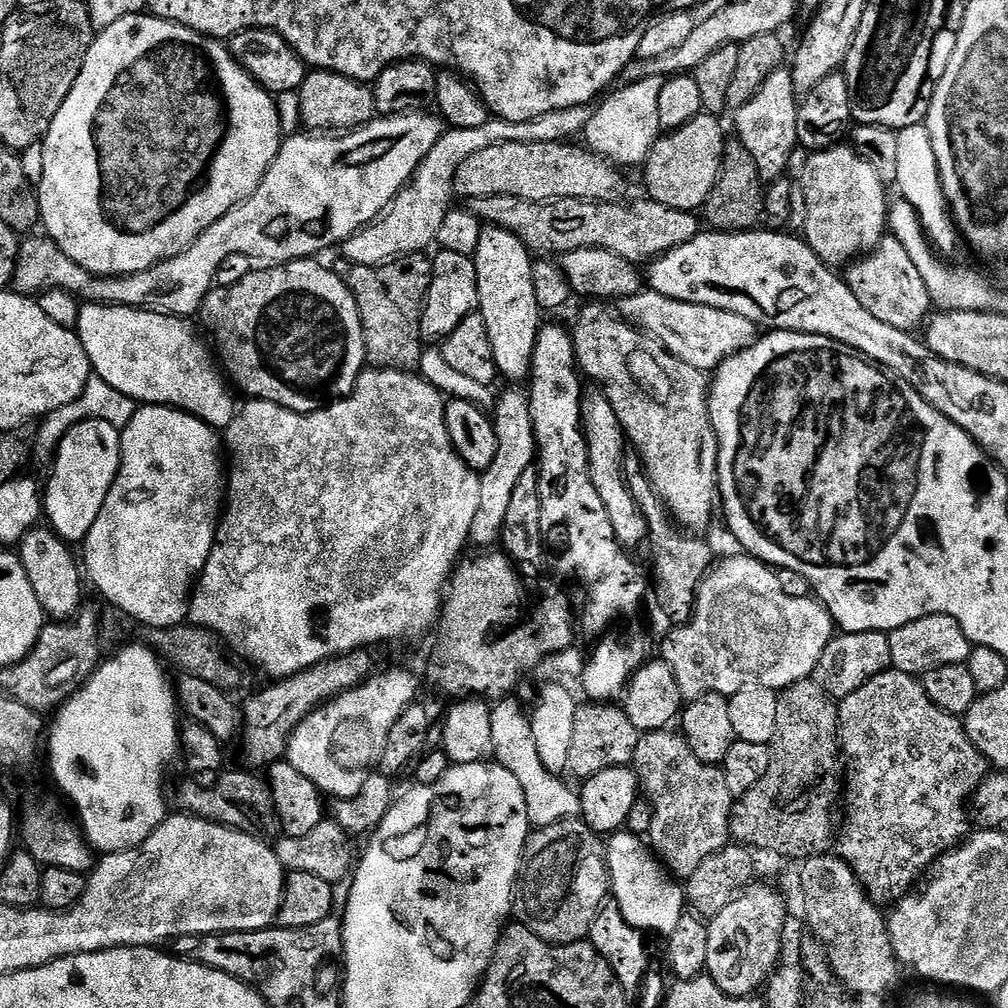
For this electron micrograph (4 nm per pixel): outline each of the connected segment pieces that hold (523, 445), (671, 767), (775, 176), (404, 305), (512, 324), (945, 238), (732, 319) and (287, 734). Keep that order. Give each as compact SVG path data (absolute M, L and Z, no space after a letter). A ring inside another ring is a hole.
M508 386L504 393L501 391L497 395L494 423L498 434L498 454L494 454L494 462L490 462L485 472L479 473L478 510L474 514L468 535L469 541L473 545L476 543L480 550L491 549L499 541L514 490L517 489L522 474L526 474L526 470L538 460L534 422L530 418L530 398L523 387Z
M665 730L662 732L646 732L641 735L636 753L632 759L636 777L640 780L640 791L654 806L654 826L650 833L650 844L654 849L657 857L663 862L664 866L679 879L686 880L690 874L694 874L695 870L702 862L706 862L706 858L710 858L710 854L714 854L718 850L722 850L730 842L732 834L732 806L734 797L730 794L730 786L726 783L726 774L723 767L719 764L707 764L702 762L702 758L698 758L698 754L694 754L694 750L690 750L690 746L686 742L686 738L679 731L672 732L673 730Z
M781 66L762 82L758 94L746 102L746 106L735 109L736 132L738 139L750 150L754 162L758 166L761 181L771 182L781 179L792 160L792 151L797 151L798 145L798 93L794 86L794 78L787 67Z
M425 253L399 256L378 266L358 266L341 259L335 272L354 294L360 311L367 363L373 368L389 368L399 372L419 369L422 341L420 339L420 311L430 290L432 262Z
M485 226L474 259L478 270L478 311L490 333L497 373L503 379L505 376L508 382L527 381L532 375L534 346L542 327L538 298L534 298L533 253L514 234L510 234L510 230Z
M915 124L909 128L901 128L896 132L898 138L898 178L895 187L900 188L899 195L908 200L918 214L924 231L928 233L928 239L941 253L952 252L958 244L958 229L953 221L952 213L948 210L948 200L940 188L940 175L938 174L938 162L934 158L934 146L930 146L930 134L924 124Z
M641 290L632 296L623 297L619 304L619 315L625 321L635 324L637 328L662 342L662 346L666 346L670 354L682 358L686 366L694 366L705 374L719 368L722 361L741 352L758 336L757 324L750 322L750 318L742 318L742 314L718 310L705 304L678 302L651 290Z
M357 650L323 660L304 672L277 679L269 688L256 692L242 704L242 741L244 760L249 769L266 770L285 759L294 730L312 711L344 692L363 684L373 675L371 651Z

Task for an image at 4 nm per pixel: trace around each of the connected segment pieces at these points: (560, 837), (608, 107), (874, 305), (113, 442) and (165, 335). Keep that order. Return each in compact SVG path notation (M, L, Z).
M583 819L537 828L524 844L511 915L547 944L574 944L587 937L598 910L609 899L606 844Z
M646 76L642 80L625 83L625 88L617 87L611 95L599 101L600 109L597 107L593 111L590 122L584 127L583 143L617 166L643 165L654 142L662 135L658 122L658 94L662 94L663 85L661 77Z
M891 234L885 235L880 245L871 252L853 259L846 271L847 284L858 301L874 317L889 326L915 333L933 311L934 305L926 290L926 282L922 282L922 274L918 274L918 266L914 266L902 242L898 242L898 238Z
M83 420L62 437L51 457L52 473L42 488L42 512L52 531L66 542L83 542L94 526L120 469L120 434L111 420Z
M88 302L80 309L80 317L74 331L90 358L93 373L110 382L114 390L122 390L122 394L126 394L141 405L178 408L181 412L197 416L203 424L209 424L211 428L227 429L229 422L237 414L238 404L232 401L232 396L228 393L229 381L222 375L209 345L207 343L204 345L188 324L191 323L179 316L167 316L143 308L121 308Z

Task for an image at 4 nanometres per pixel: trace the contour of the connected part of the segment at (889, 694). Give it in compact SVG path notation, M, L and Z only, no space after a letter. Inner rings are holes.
M889 670L878 674L874 678L870 678L870 682L866 682L866 686L862 686L858 690L854 690L854 694L850 694L842 701L839 701L840 709L840 746L842 749L843 759L846 761L846 768L852 773L849 774L848 780L846 776L846 796L848 792L848 817L844 820L844 829L838 832L838 855L850 866L850 870L854 870L854 874L858 878L858 882L867 892L869 898L875 900L877 905L891 905L900 899L909 891L908 888L920 875L923 877L925 873L931 869L932 865L940 859L946 852L952 851L957 844L963 844L970 832L970 801L976 792L984 777L990 771L988 760L974 746L974 742L970 742L970 738L966 734L963 723L957 717L951 716L949 712L943 712L938 705L931 700L926 694L923 683L917 677L906 674L905 672L897 672Z

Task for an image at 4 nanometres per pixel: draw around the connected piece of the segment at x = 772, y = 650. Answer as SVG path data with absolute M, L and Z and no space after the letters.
M739 554L717 559L708 569L696 595L696 609L690 619L671 630L672 637L664 644L662 659L674 670L680 693L685 701L696 700L706 692L731 697L746 686L766 686L783 690L794 682L807 680L815 673L822 650L834 635L834 617L819 599L811 595L794 598L782 590L776 572L755 556Z

